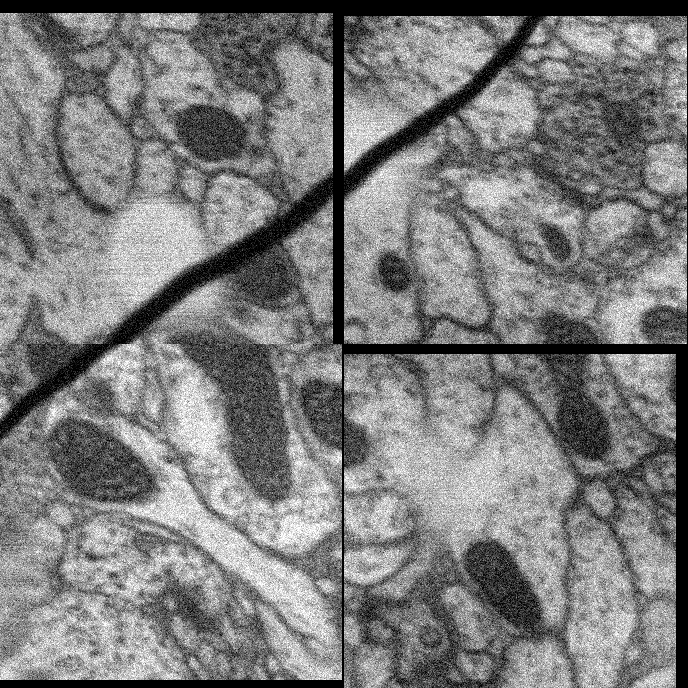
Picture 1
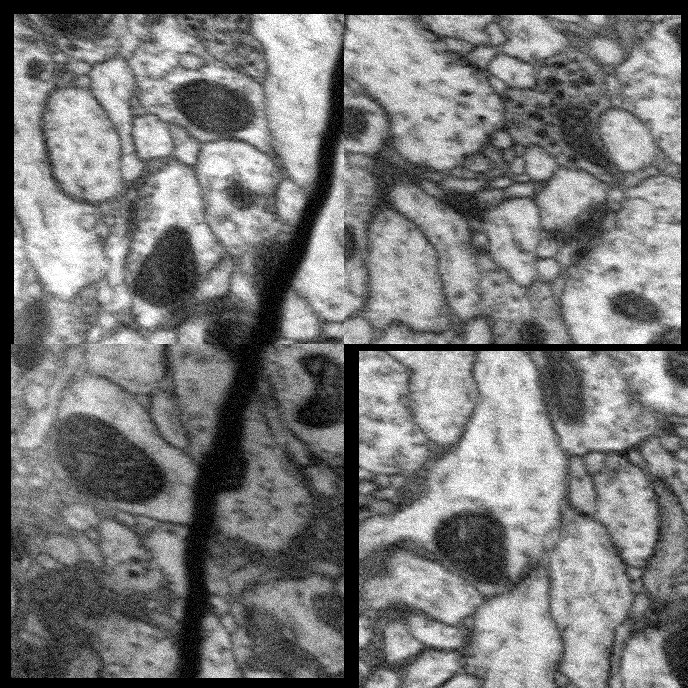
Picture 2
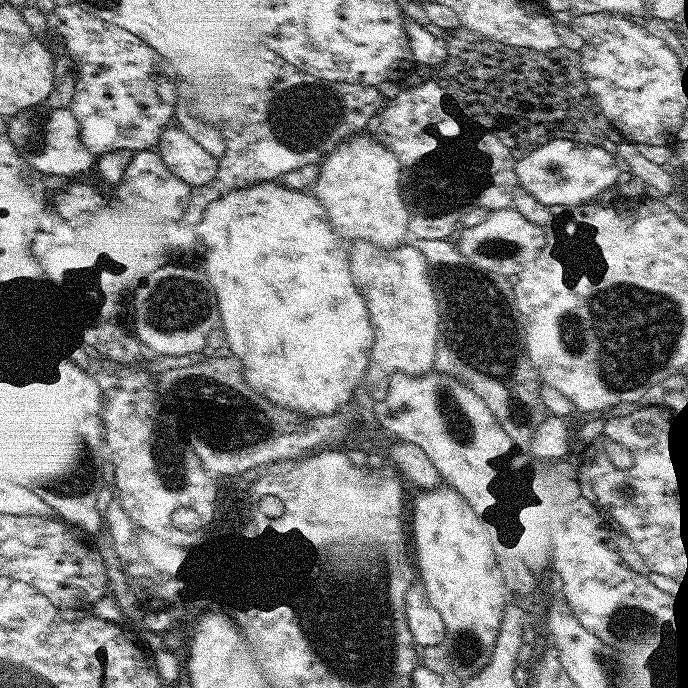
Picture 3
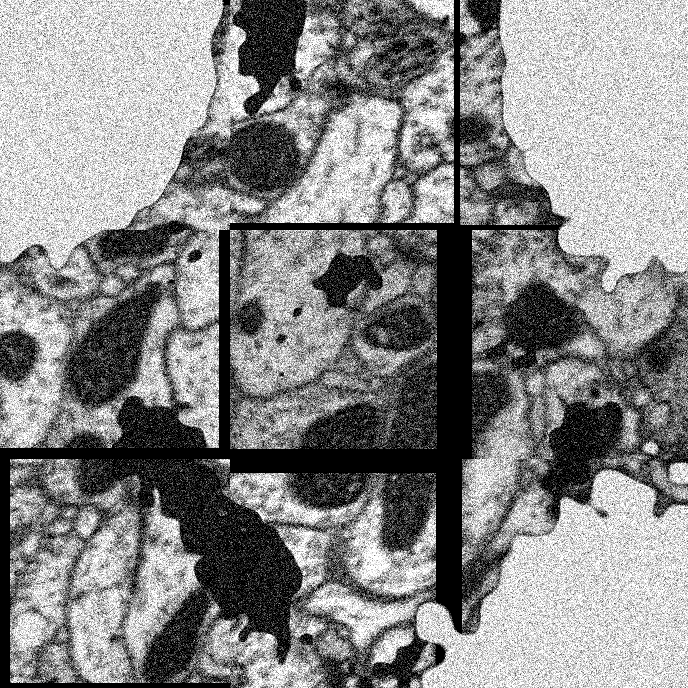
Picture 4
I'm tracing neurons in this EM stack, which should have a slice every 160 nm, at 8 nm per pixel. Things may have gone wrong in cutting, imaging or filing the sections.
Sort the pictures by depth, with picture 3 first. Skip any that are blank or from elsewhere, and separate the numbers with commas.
3, 4, 1, 2

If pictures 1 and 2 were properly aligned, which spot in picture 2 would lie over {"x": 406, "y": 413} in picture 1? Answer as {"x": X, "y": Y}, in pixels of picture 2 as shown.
{"x": 379, "y": 398}

